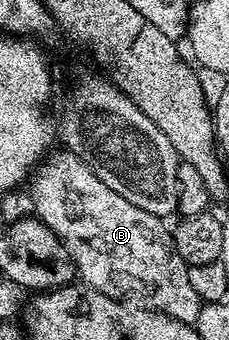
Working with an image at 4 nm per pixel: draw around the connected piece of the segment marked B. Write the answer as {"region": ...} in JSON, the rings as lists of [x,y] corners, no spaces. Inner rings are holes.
{"region":[[[67,149],[58,151],[45,158],[35,168],[30,179],[32,203],[36,206],[35,218],[41,219],[63,240],[73,263],[76,264],[77,276],[96,291],[113,297],[137,295],[138,298],[145,299],[140,301],[147,304],[151,310],[160,311],[183,323],[195,324],[202,300],[190,285],[189,266],[174,245],[169,224],[164,224],[167,222],[161,216],[146,213],[146,209],[138,209],[138,205],[126,201],[126,197],[114,193],[114,189],[110,189],[110,185],[106,185],[106,181],[102,181],[102,177],[94,173],[90,164],[82,161],[71,151]]]}

